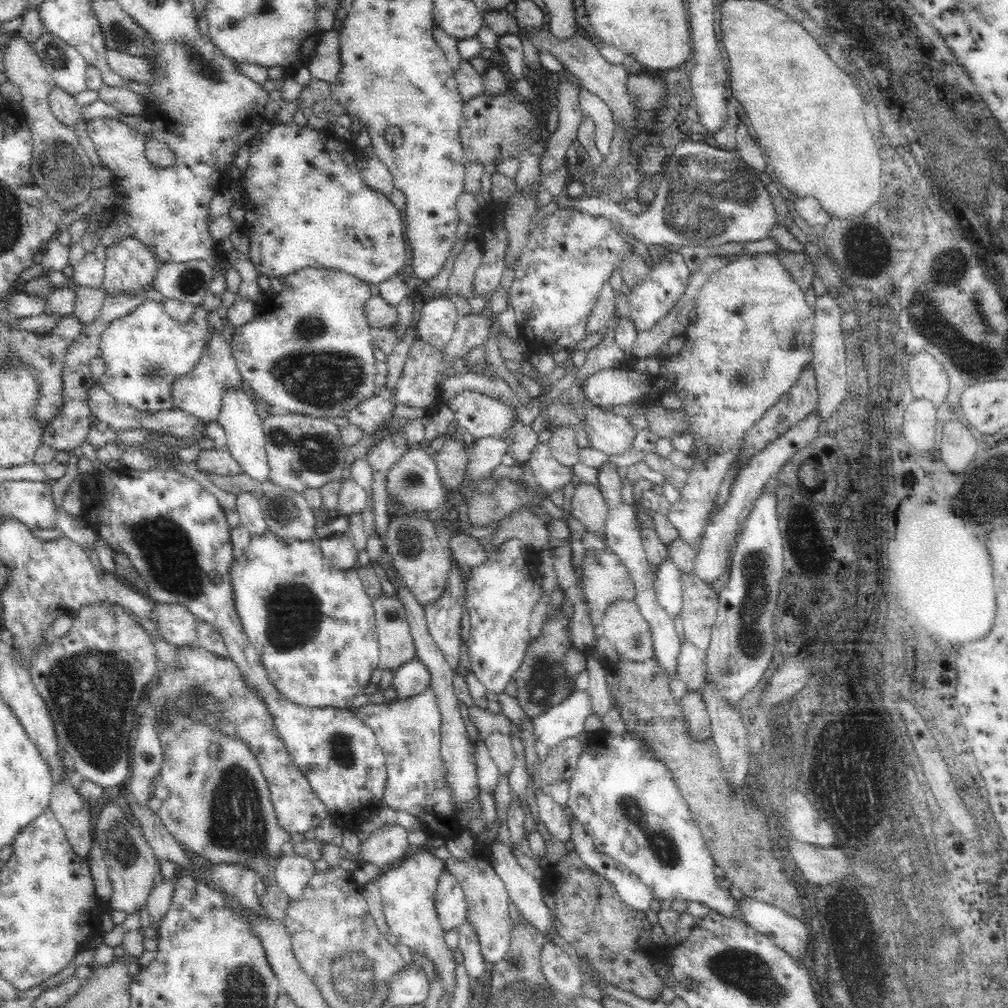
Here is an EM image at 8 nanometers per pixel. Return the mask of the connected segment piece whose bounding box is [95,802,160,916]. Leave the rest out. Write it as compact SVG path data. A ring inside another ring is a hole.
M108 802L102 808L95 832L112 883L109 905L116 910L123 910L127 916L134 916L146 904L149 892L154 886L154 876L159 869L160 860L156 858L154 849L142 836L140 829L126 819L126 814L116 802Z

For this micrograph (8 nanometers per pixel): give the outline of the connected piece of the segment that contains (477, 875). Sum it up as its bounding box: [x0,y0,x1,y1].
[445,855,511,964]

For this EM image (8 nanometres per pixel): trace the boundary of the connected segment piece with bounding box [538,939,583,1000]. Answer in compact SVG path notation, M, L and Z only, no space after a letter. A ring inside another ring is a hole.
M548 939L542 942L538 951L538 969L550 986L568 1000L573 995L583 994L580 989L582 979L576 966L564 951Z

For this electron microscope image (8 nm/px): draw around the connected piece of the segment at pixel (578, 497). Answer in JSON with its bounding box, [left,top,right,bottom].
[572,480,608,535]

